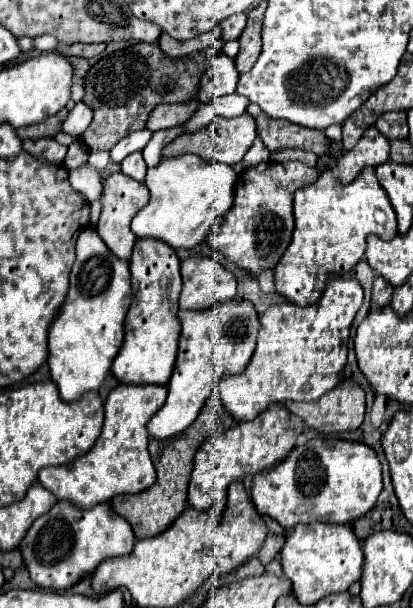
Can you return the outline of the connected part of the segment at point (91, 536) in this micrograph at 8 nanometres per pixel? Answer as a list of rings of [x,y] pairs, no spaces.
[[[57,502],[47,514],[33,522],[21,540],[19,550],[35,586],[45,590],[67,590],[83,576],[93,574],[103,560],[131,554],[133,544],[135,536],[131,526],[115,514],[109,504],[79,510],[69,502]]]

